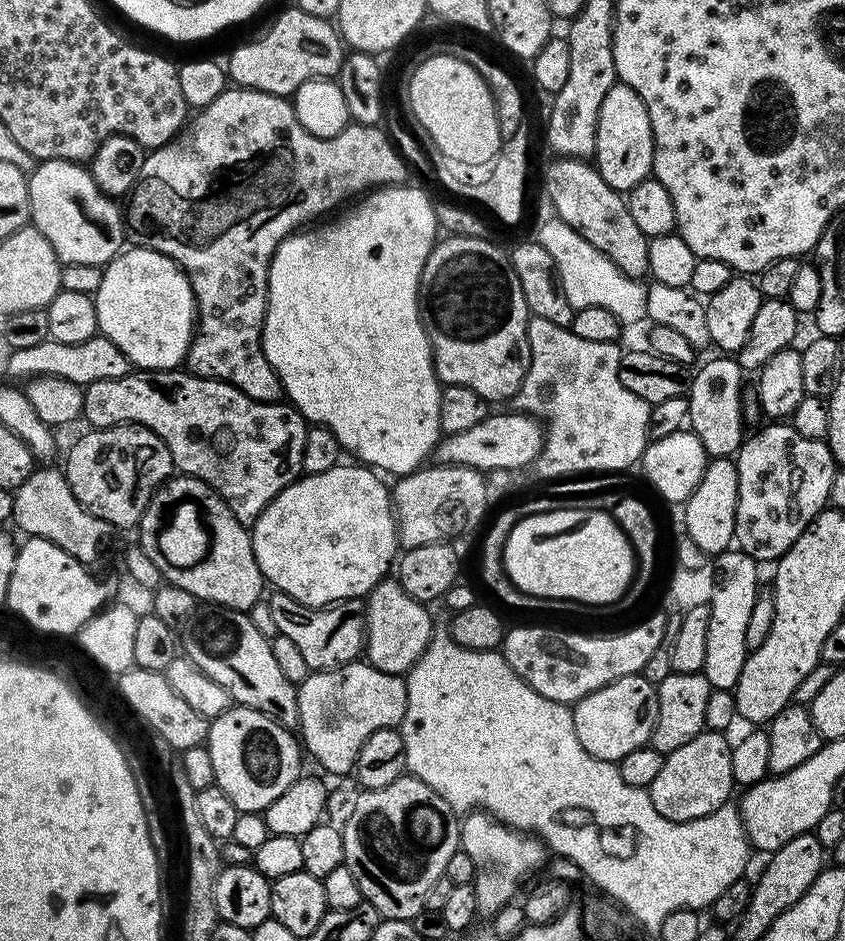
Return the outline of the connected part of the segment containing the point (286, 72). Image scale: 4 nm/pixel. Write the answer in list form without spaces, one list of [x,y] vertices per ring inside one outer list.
[[[289,6],[268,29],[264,36],[257,40],[248,40],[240,44],[228,56],[226,72],[233,85],[242,88],[257,88],[259,92],[269,92],[275,96],[291,97],[292,93],[302,86],[302,82],[311,80],[326,80],[340,75],[340,67],[344,65],[346,45],[340,39],[337,25],[332,20],[314,18],[314,14],[306,14],[306,10]]]

